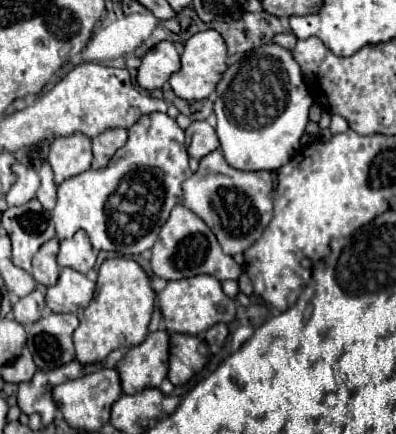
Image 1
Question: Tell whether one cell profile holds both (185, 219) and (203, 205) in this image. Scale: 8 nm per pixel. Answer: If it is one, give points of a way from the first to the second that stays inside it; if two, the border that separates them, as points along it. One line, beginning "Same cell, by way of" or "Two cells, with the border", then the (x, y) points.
Two cells, with the border (183, 203), (211, 228), (223, 252), (233, 257)

